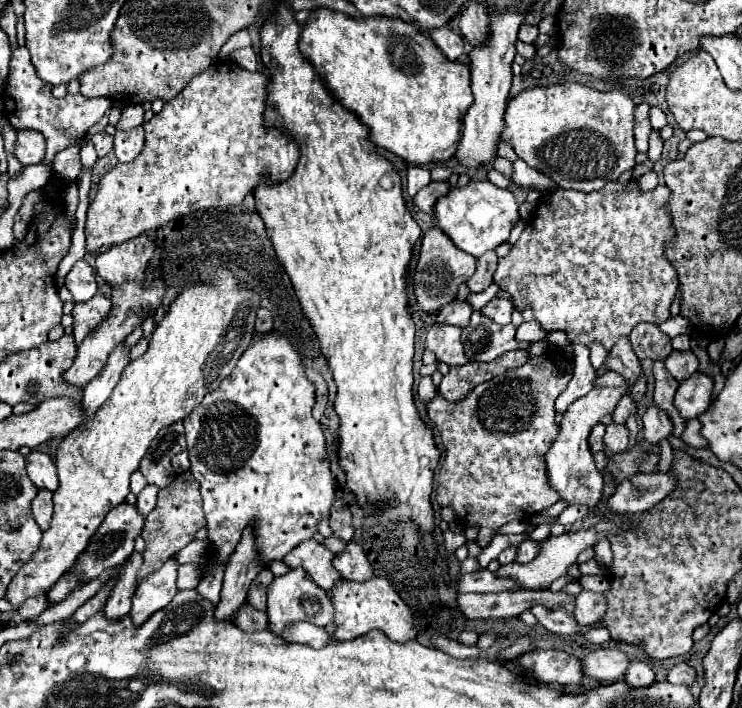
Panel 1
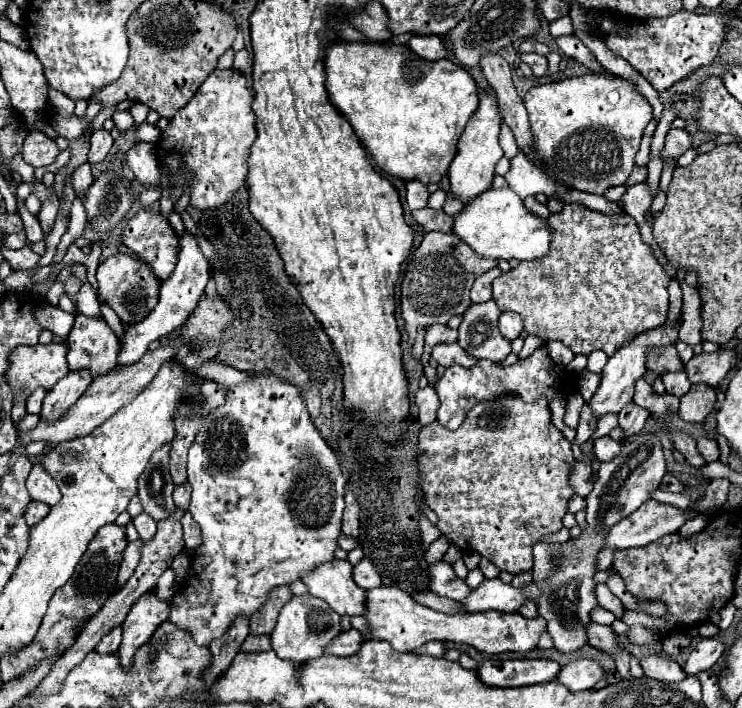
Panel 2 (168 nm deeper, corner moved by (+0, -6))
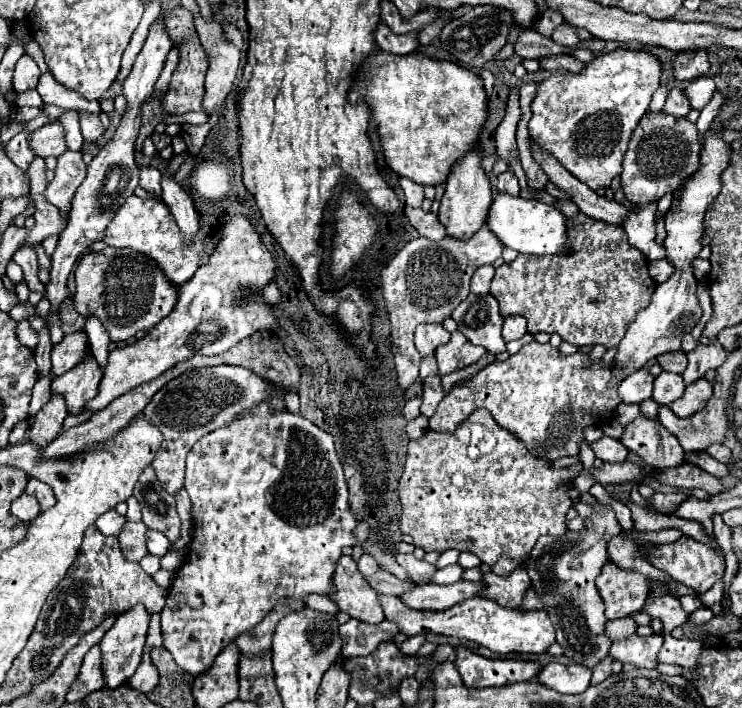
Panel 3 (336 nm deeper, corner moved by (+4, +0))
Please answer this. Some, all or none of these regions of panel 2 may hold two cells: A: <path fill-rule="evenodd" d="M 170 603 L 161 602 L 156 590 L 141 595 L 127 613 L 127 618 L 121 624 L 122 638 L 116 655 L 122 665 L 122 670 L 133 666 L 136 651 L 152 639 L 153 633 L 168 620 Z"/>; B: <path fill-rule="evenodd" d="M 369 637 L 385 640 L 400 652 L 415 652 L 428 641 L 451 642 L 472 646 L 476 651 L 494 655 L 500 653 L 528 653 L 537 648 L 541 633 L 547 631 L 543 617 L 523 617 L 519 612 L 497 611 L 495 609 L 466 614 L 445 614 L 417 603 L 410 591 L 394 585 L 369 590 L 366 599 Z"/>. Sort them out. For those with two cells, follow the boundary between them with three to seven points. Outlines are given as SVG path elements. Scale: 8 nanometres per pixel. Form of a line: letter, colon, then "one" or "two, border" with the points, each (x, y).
A: one
B: one

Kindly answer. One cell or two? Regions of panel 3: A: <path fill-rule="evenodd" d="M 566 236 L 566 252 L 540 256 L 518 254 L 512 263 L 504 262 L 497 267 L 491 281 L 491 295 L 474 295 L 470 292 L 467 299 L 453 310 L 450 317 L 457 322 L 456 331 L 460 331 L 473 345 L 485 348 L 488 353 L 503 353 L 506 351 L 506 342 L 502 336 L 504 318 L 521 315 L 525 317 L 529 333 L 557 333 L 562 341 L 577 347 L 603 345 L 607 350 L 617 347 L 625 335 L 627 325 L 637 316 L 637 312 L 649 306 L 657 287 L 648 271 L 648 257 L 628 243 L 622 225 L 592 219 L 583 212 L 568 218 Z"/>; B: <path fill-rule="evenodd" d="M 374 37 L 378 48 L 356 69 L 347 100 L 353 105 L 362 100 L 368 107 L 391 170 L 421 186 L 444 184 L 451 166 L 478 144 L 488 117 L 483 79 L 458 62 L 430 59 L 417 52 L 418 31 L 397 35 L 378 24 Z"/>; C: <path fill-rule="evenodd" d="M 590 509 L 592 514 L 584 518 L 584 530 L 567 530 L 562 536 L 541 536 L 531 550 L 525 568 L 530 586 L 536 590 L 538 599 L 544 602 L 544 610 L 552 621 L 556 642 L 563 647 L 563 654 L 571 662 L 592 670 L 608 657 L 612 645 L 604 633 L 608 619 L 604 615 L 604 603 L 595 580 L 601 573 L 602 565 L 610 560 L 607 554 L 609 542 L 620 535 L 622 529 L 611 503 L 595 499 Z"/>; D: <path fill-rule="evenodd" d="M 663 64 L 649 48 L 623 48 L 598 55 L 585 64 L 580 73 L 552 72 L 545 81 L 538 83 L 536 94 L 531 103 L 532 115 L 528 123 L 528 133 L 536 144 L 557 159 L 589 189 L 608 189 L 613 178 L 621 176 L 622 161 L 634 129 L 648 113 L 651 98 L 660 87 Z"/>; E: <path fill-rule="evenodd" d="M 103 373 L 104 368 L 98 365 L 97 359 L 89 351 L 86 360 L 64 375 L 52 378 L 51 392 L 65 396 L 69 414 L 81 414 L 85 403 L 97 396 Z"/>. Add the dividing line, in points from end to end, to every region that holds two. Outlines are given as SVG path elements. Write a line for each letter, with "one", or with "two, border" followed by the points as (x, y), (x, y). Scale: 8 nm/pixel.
A: two, border (491, 294), (498, 304), (500, 313), (504, 317)
B: two, border (378, 48), (392, 54), (416, 52)
C: one
D: one
E: one

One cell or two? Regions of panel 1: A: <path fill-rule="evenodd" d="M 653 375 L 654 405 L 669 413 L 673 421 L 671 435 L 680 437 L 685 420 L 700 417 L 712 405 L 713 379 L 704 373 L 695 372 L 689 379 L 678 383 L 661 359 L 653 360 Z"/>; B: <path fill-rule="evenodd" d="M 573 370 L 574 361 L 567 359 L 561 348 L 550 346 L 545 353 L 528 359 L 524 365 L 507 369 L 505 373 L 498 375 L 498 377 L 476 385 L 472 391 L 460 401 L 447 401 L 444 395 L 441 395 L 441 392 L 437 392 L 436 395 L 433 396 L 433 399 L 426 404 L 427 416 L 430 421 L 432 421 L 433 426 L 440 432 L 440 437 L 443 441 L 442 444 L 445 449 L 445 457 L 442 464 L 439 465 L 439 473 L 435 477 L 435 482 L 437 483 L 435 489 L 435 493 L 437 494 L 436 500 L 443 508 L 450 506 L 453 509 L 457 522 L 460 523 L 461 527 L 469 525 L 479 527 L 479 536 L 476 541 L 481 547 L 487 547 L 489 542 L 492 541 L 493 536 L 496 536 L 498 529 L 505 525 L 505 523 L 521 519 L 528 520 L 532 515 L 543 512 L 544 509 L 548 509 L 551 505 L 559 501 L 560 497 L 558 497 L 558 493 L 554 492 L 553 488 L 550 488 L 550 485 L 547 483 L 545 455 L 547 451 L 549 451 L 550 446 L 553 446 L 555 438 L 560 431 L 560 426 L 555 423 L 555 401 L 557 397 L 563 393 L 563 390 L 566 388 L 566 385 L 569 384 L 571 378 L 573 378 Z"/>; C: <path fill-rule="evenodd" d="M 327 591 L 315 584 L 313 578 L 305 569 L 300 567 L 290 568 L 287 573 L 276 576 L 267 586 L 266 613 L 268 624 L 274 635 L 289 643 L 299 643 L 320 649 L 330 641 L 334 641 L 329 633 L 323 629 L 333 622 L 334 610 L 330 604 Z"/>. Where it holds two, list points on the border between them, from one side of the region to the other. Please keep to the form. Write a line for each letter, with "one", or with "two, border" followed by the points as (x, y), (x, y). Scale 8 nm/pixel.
A: two, border (680, 383), (674, 393), (672, 405), (685, 419)
B: one
C: two, border (323, 626), (313, 624), (307, 620), (294, 620), (284, 627), (280, 635)

